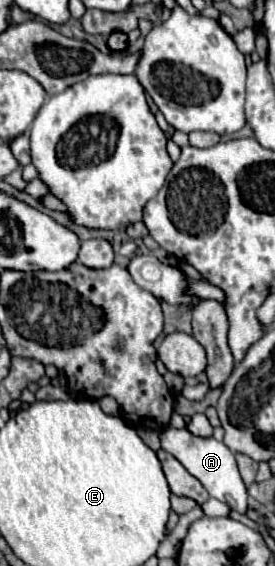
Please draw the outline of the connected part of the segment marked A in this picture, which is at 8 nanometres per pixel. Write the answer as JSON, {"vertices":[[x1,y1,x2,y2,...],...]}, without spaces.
{"vertices":[[166,427,160,433,160,441,162,441,162,449,172,453,186,467,186,471,206,487,210,497,224,501,226,505,230,505,230,509,234,509,238,513,246,513,248,491,238,473,234,453,222,441,216,441,214,437,206,437,206,439,196,437,188,429,172,429,172,427]]}

